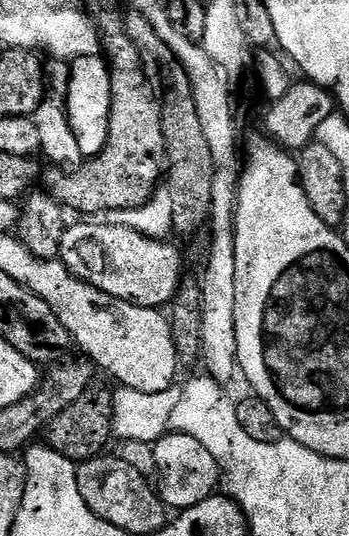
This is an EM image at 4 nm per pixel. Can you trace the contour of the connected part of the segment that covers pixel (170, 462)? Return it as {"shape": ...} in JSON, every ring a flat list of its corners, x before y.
{"shape":[[168,431,152,446,157,465,156,492,171,510,191,509,204,503,204,499,215,496,220,485,218,464,199,440,190,435]]}

